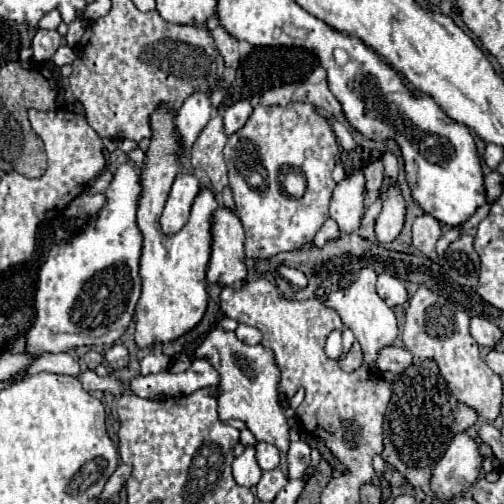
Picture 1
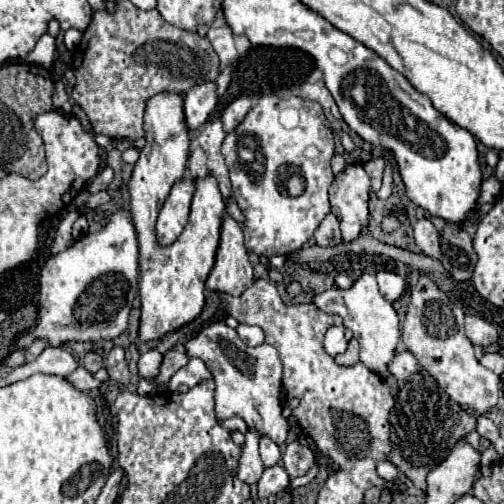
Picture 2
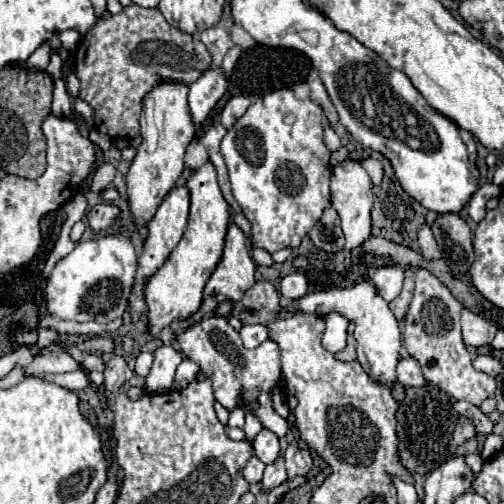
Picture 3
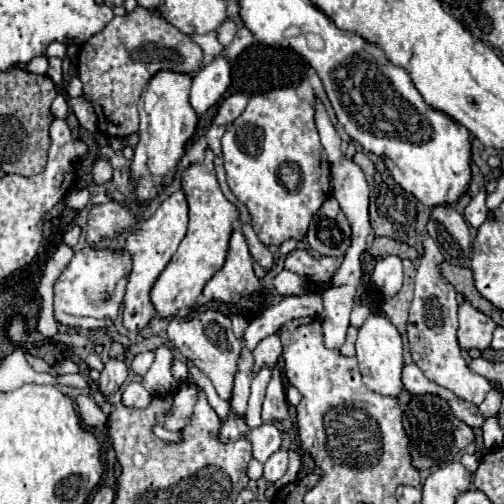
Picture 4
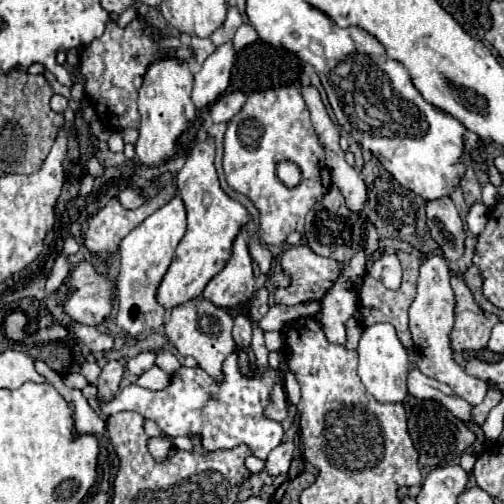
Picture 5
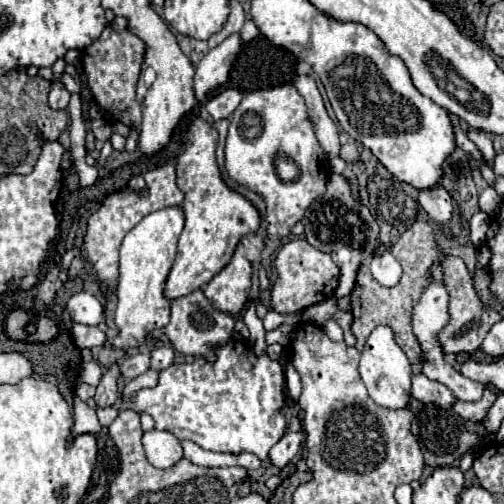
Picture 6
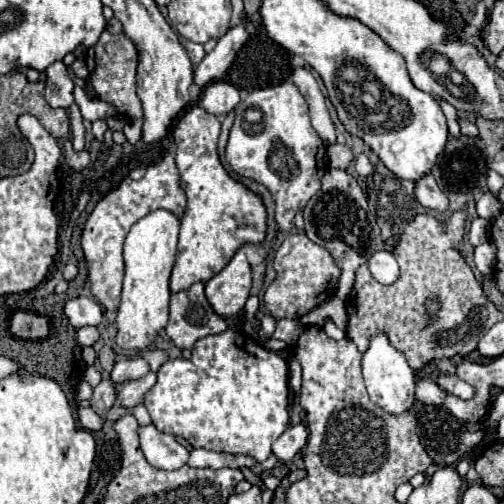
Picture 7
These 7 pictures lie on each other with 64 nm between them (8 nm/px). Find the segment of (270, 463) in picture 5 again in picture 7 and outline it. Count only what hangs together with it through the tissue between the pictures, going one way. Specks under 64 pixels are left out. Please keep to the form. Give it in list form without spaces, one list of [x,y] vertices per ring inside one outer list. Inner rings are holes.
[[[296,424],[290,426],[274,444],[272,444],[272,454],[280,460],[280,462],[288,462],[294,458],[296,452],[302,450],[302,446],[306,444],[308,432],[304,428],[304,424]]]

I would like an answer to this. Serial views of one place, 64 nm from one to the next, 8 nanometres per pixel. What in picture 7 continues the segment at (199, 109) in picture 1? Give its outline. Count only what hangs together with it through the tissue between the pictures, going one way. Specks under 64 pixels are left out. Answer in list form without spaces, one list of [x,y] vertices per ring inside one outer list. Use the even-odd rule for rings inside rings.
[[[242,26],[230,28],[216,44],[212,52],[204,56],[204,60],[194,70],[194,84],[204,90],[208,84],[222,80],[226,76],[226,70],[236,58],[236,52],[242,48],[242,44],[248,40],[248,32]]]

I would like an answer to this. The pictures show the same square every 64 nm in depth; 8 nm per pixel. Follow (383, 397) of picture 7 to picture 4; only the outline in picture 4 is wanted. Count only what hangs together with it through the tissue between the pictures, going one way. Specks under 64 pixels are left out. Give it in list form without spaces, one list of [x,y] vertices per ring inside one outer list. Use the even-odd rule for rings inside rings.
[[[374,302],[370,306],[370,314],[358,330],[358,340],[356,340],[356,358],[360,364],[362,378],[366,386],[372,392],[378,392],[382,396],[398,396],[402,392],[402,382],[400,382],[400,372],[402,372],[402,336],[398,328],[388,320],[388,316],[382,312],[380,302]]]

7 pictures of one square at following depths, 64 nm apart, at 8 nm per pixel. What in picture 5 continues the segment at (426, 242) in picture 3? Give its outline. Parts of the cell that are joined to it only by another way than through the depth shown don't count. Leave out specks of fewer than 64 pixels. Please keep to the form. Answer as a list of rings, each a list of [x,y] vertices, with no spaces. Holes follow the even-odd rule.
[[[434,254],[424,258],[420,266],[420,276],[418,276],[418,292],[416,298],[410,306],[410,334],[414,340],[414,354],[418,358],[418,368],[422,374],[428,378],[434,378],[438,382],[448,384],[456,396],[464,398],[470,404],[480,404],[488,392],[488,384],[480,378],[468,376],[464,368],[454,360],[454,350],[450,342],[450,332],[454,328],[454,292],[450,286],[450,274],[448,274],[448,262],[444,256]]]

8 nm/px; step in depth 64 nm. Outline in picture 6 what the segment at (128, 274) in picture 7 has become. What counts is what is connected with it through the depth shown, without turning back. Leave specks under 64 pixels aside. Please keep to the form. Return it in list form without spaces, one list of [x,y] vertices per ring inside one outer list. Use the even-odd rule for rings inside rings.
[[[168,206],[162,210],[156,210],[152,214],[148,214],[146,218],[142,218],[142,222],[138,222],[122,240],[120,246],[120,276],[118,276],[118,306],[116,306],[116,326],[120,330],[118,338],[114,338],[114,346],[116,348],[134,348],[140,346],[146,336],[156,330],[156,328],[164,328],[168,324],[170,318],[170,302],[162,296],[164,290],[164,282],[166,276],[170,272],[170,266],[174,262],[176,256],[176,244],[178,238],[184,230],[184,212],[182,206]]]

